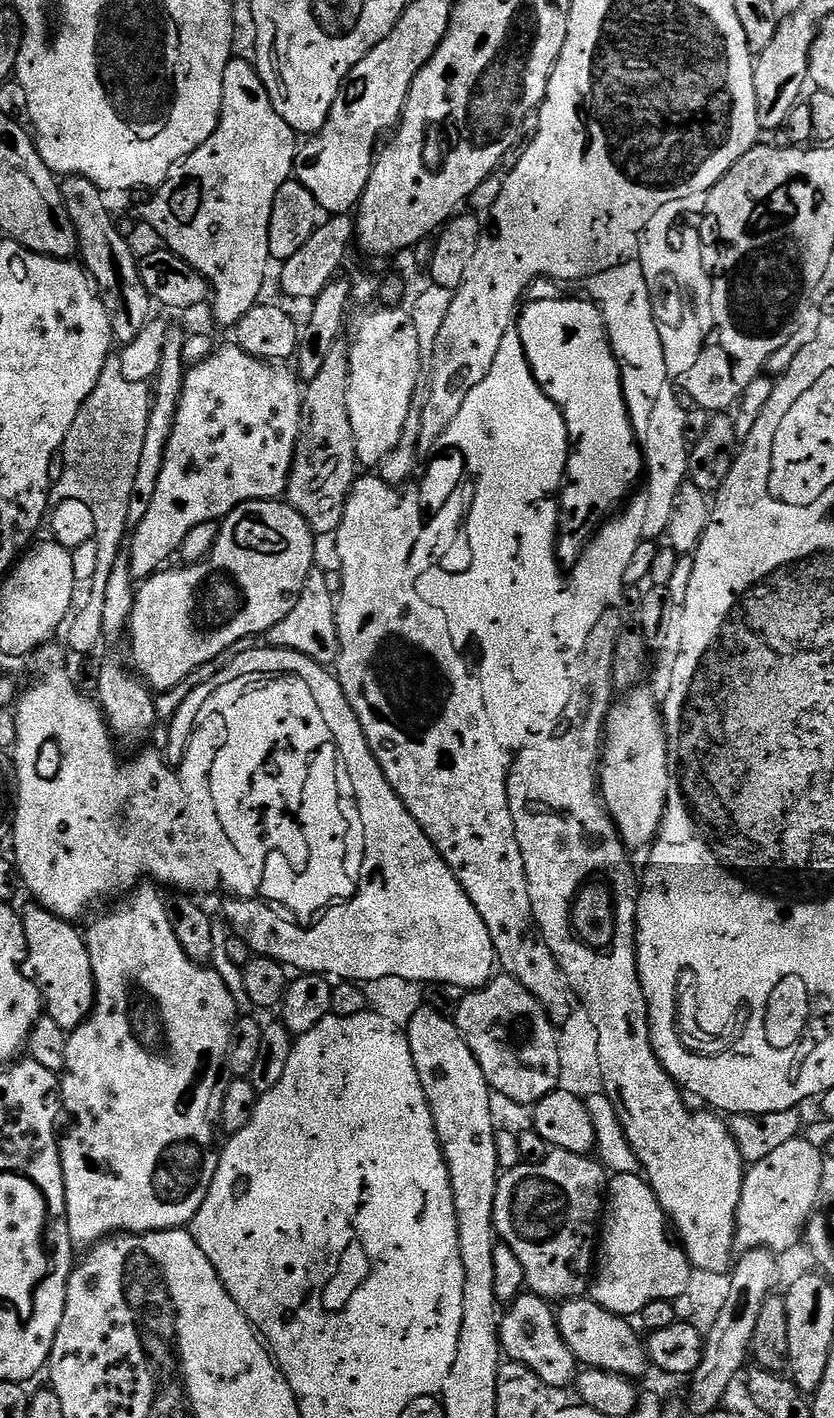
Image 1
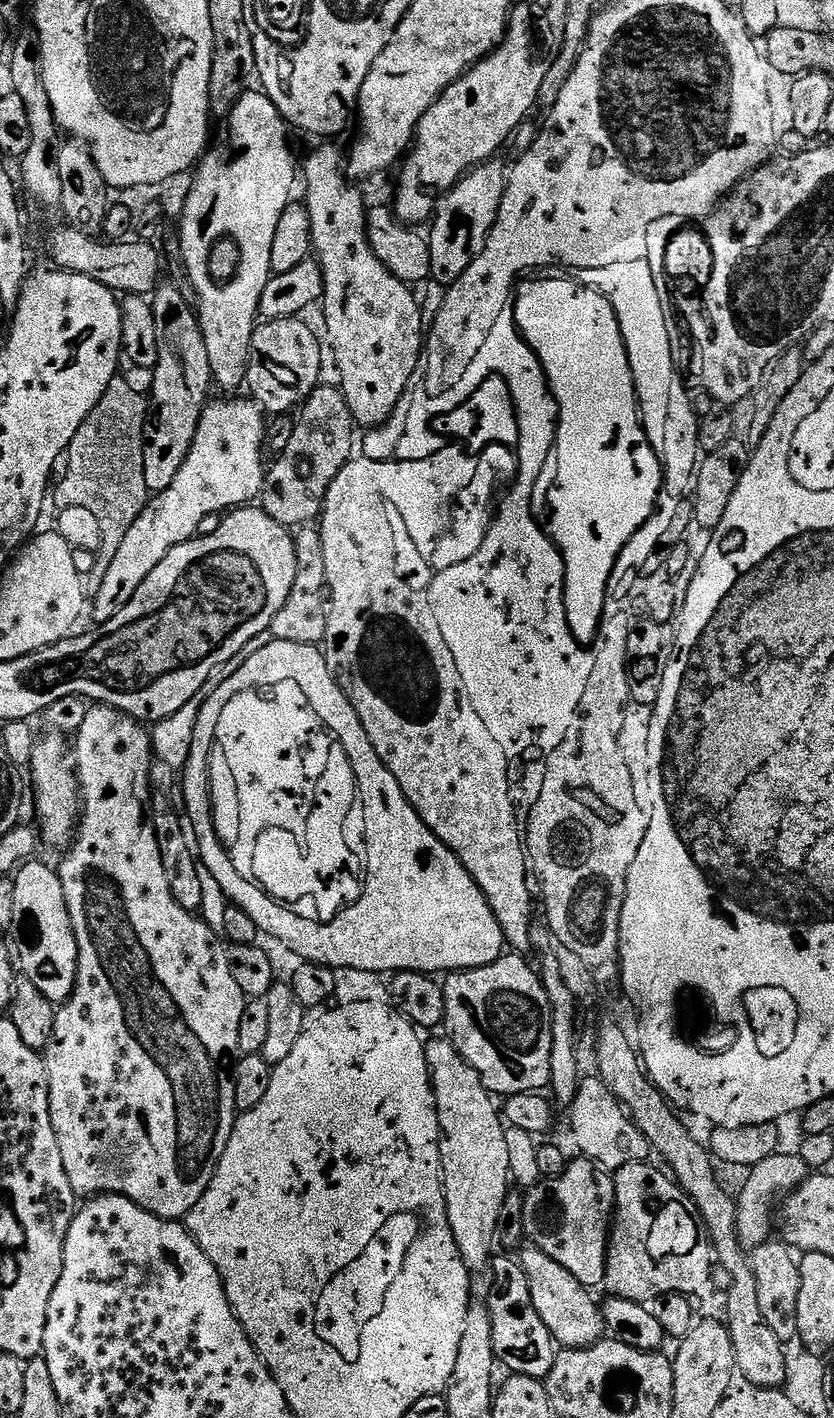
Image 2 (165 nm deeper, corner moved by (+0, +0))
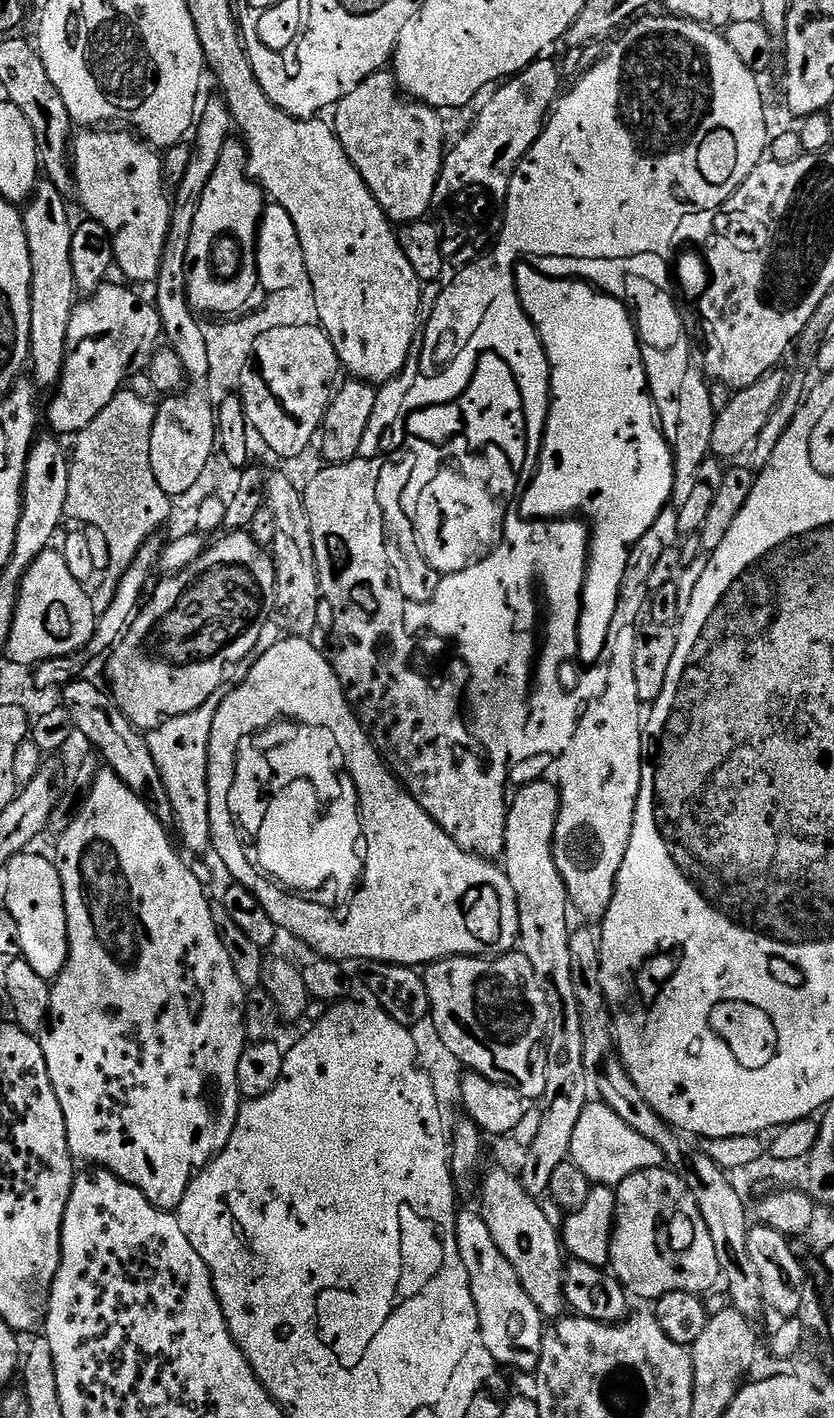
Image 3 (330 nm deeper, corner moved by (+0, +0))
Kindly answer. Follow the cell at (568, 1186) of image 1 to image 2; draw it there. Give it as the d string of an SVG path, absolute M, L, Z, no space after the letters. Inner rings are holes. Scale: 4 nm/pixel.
M576 1158L556 1180L547 1178L524 1192L524 1234L527 1243L566 1266L583 1288L599 1289L608 1265L608 1238L616 1211L616 1181L593 1160Z

